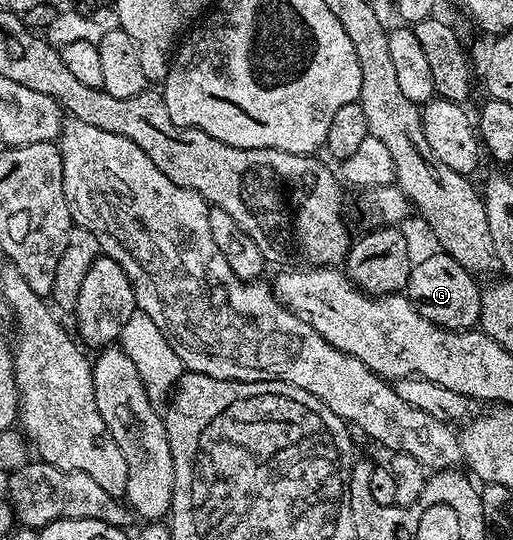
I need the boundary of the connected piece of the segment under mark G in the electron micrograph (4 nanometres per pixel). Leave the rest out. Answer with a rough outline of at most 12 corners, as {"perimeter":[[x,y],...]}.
{"perimeter":[[427,255],[405,292],[430,323],[470,331],[481,287],[452,255]]}

